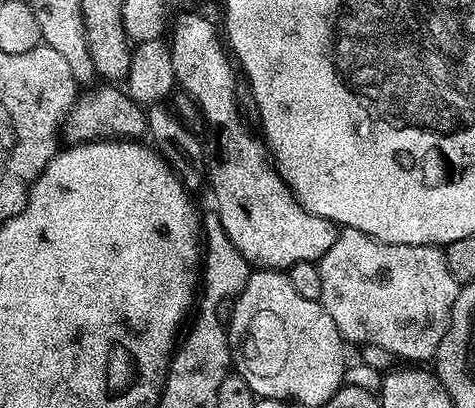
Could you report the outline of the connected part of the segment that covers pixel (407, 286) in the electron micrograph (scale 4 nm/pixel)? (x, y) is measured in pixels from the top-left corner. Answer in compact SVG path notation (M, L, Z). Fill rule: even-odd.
M342 229L335 244L327 248L319 260L323 276L321 307L335 320L346 343L357 342L358 347L379 344L398 359L410 358L410 363L425 364L436 355L439 344L449 327L451 308L457 299L459 284L447 268L444 253L436 246L408 246L380 242L358 230Z

